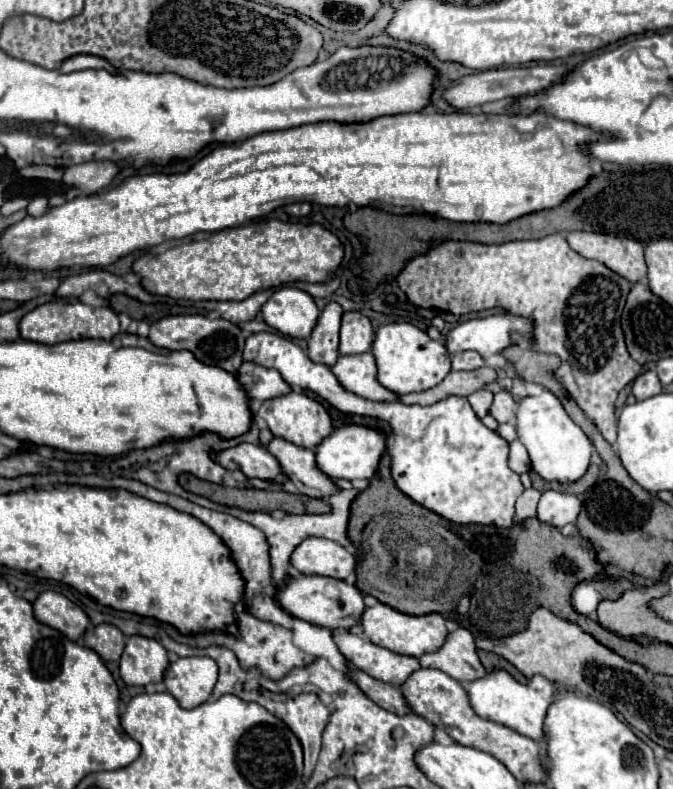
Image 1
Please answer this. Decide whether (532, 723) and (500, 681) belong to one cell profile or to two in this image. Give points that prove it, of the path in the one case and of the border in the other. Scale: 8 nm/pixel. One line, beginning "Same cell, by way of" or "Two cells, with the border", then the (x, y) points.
Same cell, by way of (521, 703)

